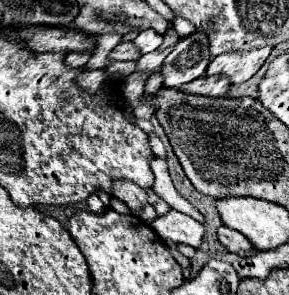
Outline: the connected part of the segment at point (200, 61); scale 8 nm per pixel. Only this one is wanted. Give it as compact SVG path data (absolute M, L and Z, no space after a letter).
M195 32L187 38L181 38L175 50L165 58L161 74L167 88L181 88L183 84L205 74L211 56L207 52L207 36Z

